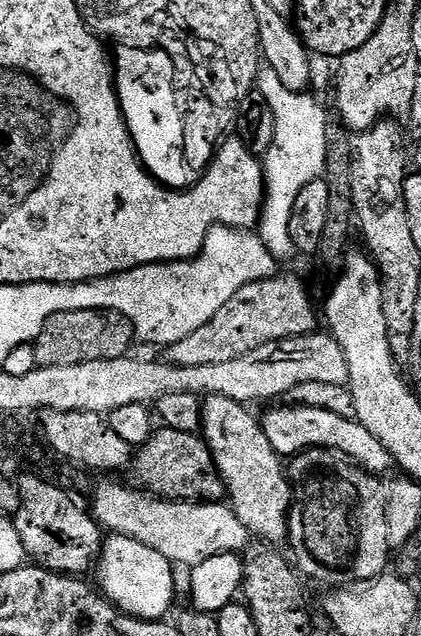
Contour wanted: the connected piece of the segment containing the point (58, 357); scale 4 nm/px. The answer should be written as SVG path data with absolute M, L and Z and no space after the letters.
M100 311L79 313L55 313L45 322L41 336L35 341L33 352L37 367L58 367L59 365L83 365L87 361L115 361L130 354L131 328L124 319L110 317Z

